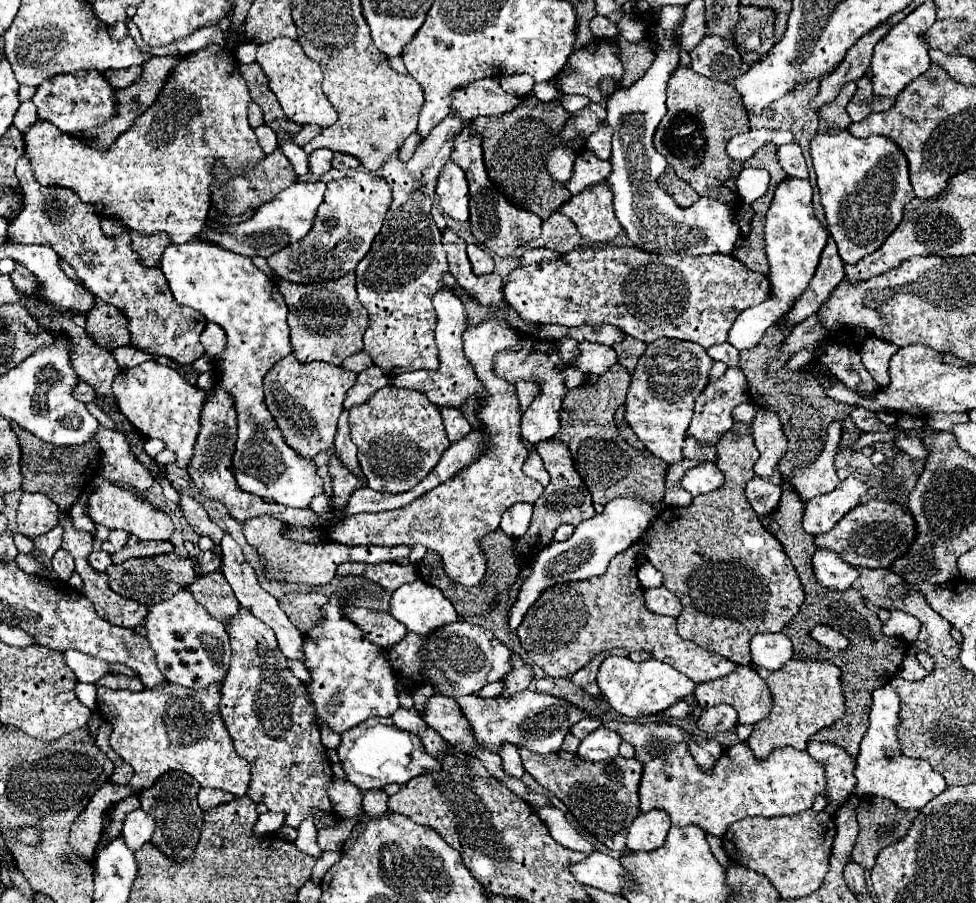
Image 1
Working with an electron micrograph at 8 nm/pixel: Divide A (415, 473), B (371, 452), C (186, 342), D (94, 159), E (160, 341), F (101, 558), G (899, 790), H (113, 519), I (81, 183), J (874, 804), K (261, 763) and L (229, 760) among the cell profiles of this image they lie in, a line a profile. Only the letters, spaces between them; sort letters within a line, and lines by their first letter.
A B
C E
D I
F
G
H
J
K
L

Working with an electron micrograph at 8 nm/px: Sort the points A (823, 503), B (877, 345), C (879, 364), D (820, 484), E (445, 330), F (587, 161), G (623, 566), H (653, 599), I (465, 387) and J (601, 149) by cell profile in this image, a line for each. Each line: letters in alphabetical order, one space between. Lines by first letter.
A
B C
D
E I
F
G
H
J

